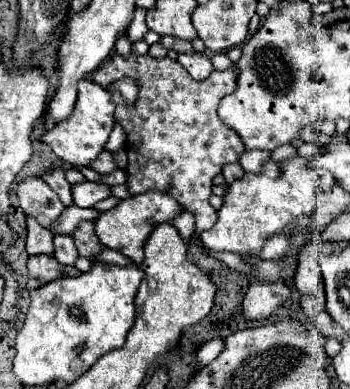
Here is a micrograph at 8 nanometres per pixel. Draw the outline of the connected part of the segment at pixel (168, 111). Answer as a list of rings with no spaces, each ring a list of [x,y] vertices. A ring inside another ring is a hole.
[[[132,53],[128,59],[120,55],[110,57],[94,73],[92,79],[98,85],[108,87],[112,81],[120,77],[134,77],[140,81],[140,95],[132,109],[126,107],[126,103],[122,101],[118,93],[112,95],[116,103],[116,121],[126,131],[126,153],[128,153],[128,167],[126,167],[128,181],[126,183],[130,187],[130,193],[136,195],[136,193],[146,193],[150,189],[156,189],[166,195],[172,195],[182,205],[182,209],[186,209],[174,219],[174,227],[180,231],[184,241],[190,241],[194,233],[192,241],[188,243],[188,257],[194,259],[196,265],[202,267],[202,271],[206,271],[208,275],[214,271],[228,273],[230,269],[234,269],[250,277],[258,275],[260,279],[266,279],[266,281],[286,281],[288,277],[292,277],[296,271],[296,253],[312,237],[310,231],[292,233],[292,245],[288,249],[288,255],[280,261],[262,261],[262,259],[246,261],[232,253],[208,251],[212,255],[210,257],[204,251],[204,247],[198,245],[200,241],[198,235],[202,231],[208,231],[218,219],[216,209],[200,209],[200,197],[208,199],[212,195],[212,179],[222,173],[222,167],[226,163],[238,163],[242,153],[246,151],[238,133],[226,127],[216,113],[220,99],[236,89],[238,69],[234,67],[228,71],[212,71],[208,79],[196,81],[188,75],[188,71],[178,61],[172,61],[170,57],[152,59],[150,55],[140,57]],[[188,211],[192,211],[196,217],[196,231],[194,231],[194,217]]]

